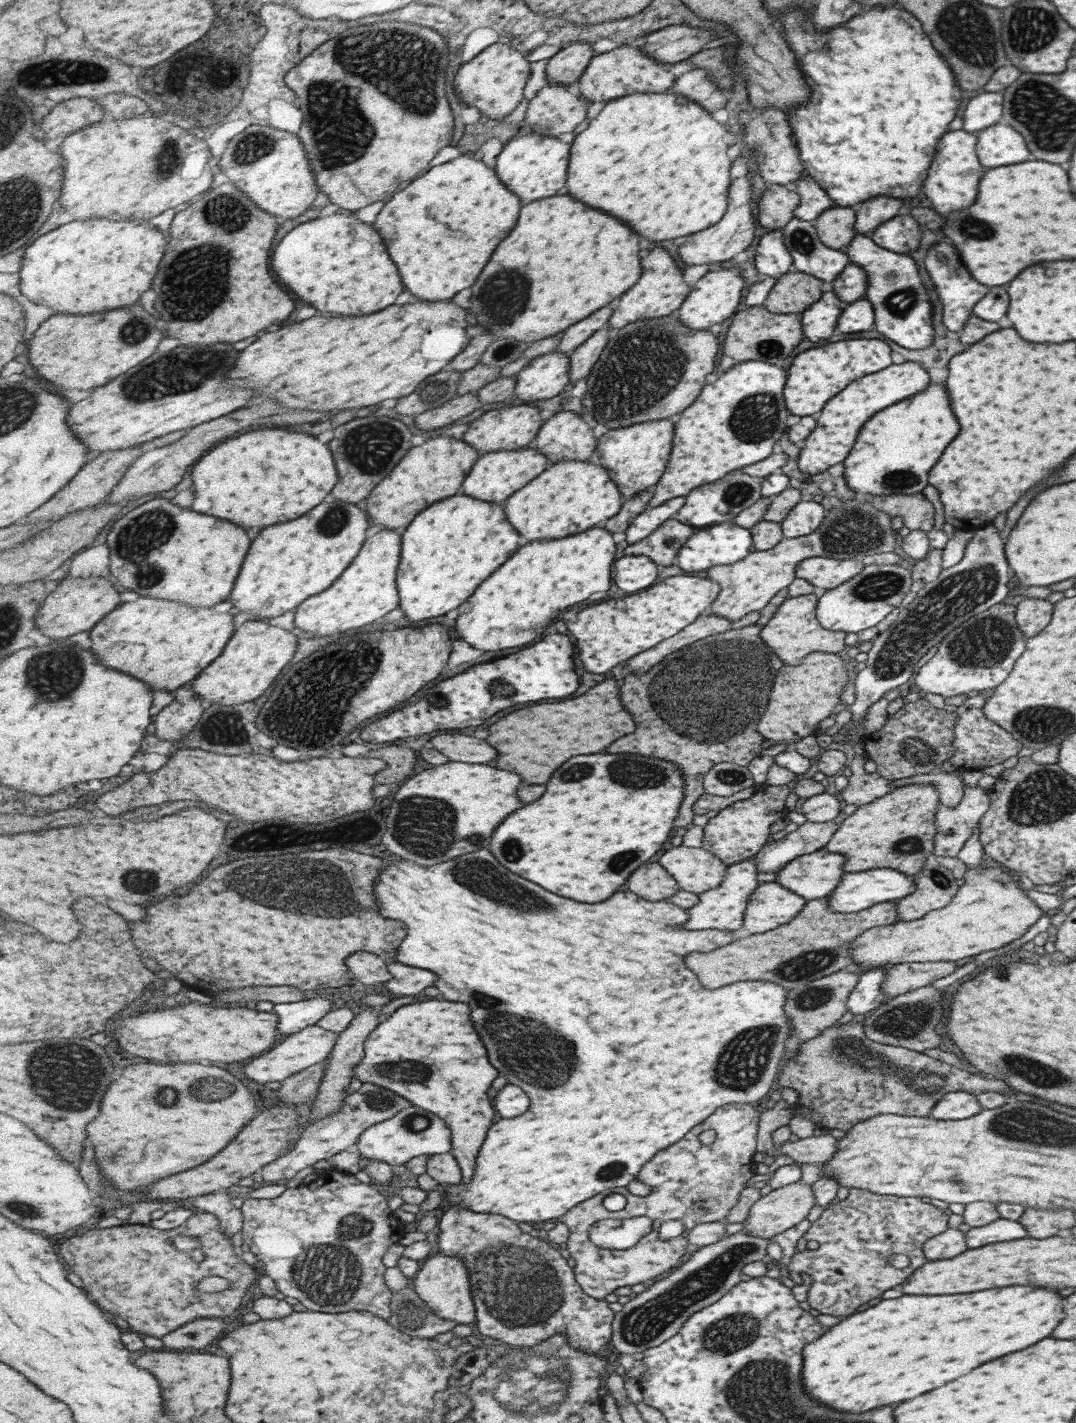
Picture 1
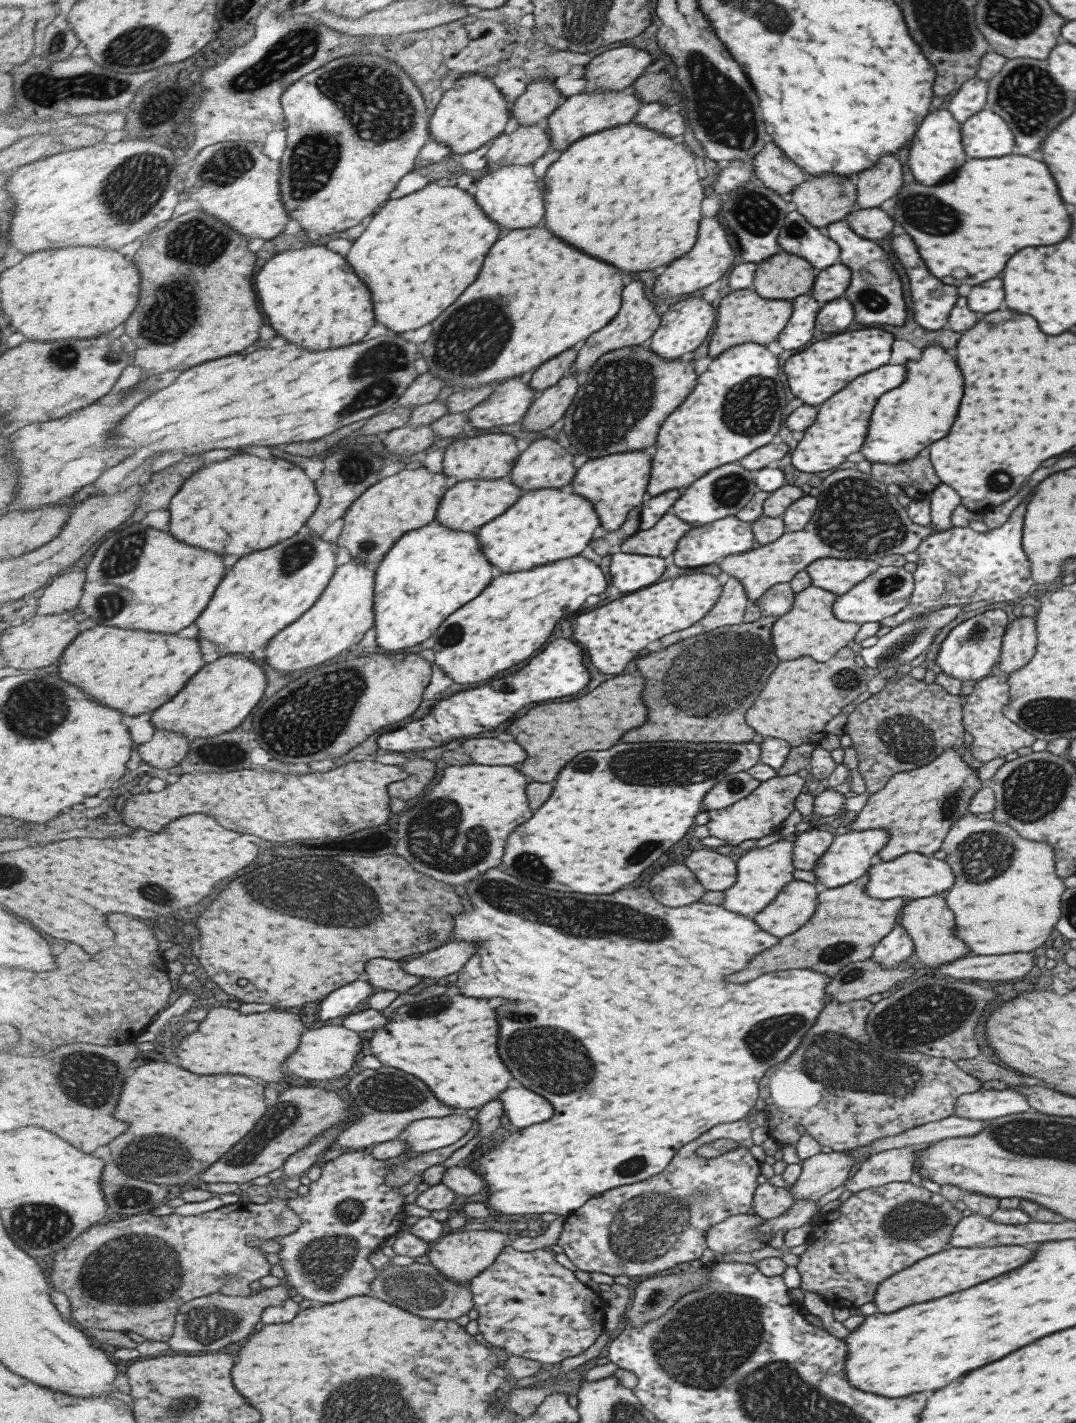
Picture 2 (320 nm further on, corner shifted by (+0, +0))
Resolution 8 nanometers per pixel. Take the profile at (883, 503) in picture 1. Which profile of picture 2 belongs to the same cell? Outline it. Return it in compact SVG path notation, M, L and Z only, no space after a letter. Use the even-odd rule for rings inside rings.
M922 448L916 455L913 460L907 460L899 464L871 464L870 475L883 484L897 484L911 499L928 498L931 490L937 486L940 480L929 466L927 448Z

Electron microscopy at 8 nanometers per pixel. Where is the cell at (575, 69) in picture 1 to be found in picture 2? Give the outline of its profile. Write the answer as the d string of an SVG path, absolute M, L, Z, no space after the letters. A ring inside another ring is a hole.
M545 76L529 84L527 90L515 101L511 118L522 126L537 124L555 113L566 98L555 88L554 79Z

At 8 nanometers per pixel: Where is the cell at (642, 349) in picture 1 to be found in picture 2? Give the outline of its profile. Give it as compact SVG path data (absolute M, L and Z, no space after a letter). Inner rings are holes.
M648 344L621 348L605 354L581 380L578 394L564 416L564 432L574 453L583 454L587 459L603 458L610 454L635 452L653 446L659 438L663 422L685 402L685 398L697 388L691 357L669 361L659 357Z

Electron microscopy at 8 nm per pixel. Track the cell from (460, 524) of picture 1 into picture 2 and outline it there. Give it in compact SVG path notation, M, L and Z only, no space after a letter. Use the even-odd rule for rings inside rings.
M437 519L427 526L408 532L393 545L393 548L385 555L384 560L380 562L379 568L376 569L376 625L374 627L376 628L376 642L378 646L387 650L389 653L397 653L404 652L405 650L410 651L422 644L427 645L430 638L437 634L440 626L443 625L453 613L456 613L457 610L463 609L465 605L468 605L472 601L476 601L476 598L488 588L489 584L493 582L496 576L497 572L495 566L492 562L489 562L488 555L484 553L477 533L447 528L440 524Z

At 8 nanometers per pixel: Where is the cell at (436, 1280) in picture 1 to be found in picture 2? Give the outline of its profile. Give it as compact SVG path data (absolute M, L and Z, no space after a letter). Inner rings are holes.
M476 1228L472 1231L460 1229L460 1232L445 1234L439 1241L433 1243L425 1260L435 1265L448 1279L459 1283L459 1286L465 1286L497 1263L500 1254L509 1243L507 1238L508 1233L493 1229Z

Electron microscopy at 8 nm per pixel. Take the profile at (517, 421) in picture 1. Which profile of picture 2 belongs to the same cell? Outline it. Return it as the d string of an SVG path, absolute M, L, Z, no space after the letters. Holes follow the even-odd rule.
M485 433L476 437L467 437L446 447L442 472L448 475L450 487L465 480L503 478L515 468L521 453L517 448L517 440L511 434Z

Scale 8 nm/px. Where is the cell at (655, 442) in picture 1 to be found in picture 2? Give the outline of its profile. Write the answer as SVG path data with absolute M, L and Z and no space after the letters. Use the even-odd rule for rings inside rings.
M642 450L610 454L591 459L578 469L573 479L573 491L588 498L600 515L601 524L608 532L615 532L628 520L629 513L648 499L648 484L652 478L653 460Z

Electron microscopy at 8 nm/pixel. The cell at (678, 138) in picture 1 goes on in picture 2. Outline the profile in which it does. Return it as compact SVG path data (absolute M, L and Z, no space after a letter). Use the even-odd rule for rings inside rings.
M639 122L590 134L564 151L543 177L547 203L543 223L565 242L573 242L579 250L605 258L625 272L668 266L685 256L700 236L701 202L708 188L701 182L695 158L683 142L675 143L673 136L641 127Z

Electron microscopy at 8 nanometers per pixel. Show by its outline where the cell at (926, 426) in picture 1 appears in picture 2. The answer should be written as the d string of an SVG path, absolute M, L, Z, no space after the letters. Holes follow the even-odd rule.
M929 344L922 349L919 360L905 362L906 375L900 386L881 394L873 406L867 436L861 446L863 458L871 464L899 464L913 460L927 444L943 438L955 418L963 392L961 372L941 346Z

